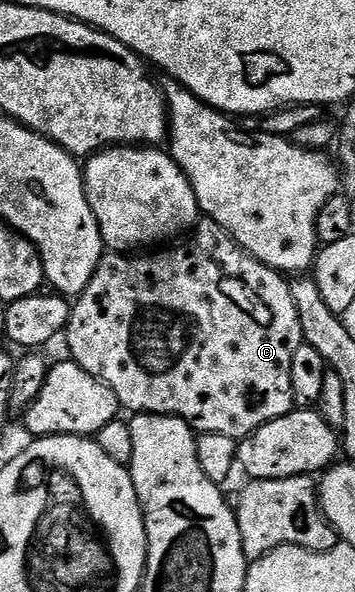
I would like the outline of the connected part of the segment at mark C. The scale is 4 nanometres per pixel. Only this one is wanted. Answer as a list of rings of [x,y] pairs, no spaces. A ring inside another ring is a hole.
[[[201,220],[188,239],[185,245],[168,249],[165,253],[149,252],[152,253],[149,257],[125,255],[115,251],[105,252],[94,271],[94,279],[90,279],[86,291],[82,291],[80,296],[75,298],[68,314],[66,338],[68,337],[68,349],[72,352],[69,354],[71,360],[77,361],[86,371],[90,371],[90,375],[106,383],[106,387],[114,391],[121,406],[127,412],[129,409],[129,414],[157,413],[181,417],[197,434],[230,435],[237,439],[251,437],[263,425],[291,413],[294,408],[290,387],[290,363],[294,363],[294,351],[298,351],[298,347],[304,344],[304,336],[302,323],[298,319],[298,307],[294,307],[292,287],[276,270],[251,257],[227,231],[218,227],[218,223]]]

